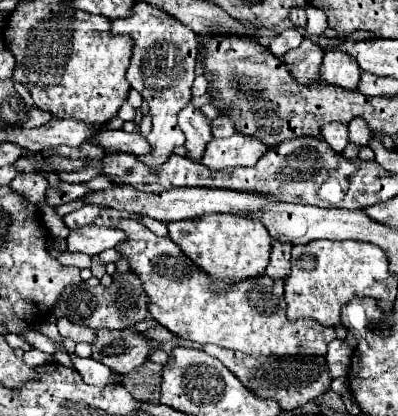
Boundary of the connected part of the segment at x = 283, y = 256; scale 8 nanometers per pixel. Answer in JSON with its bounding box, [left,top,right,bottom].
[266,239,290,279]

